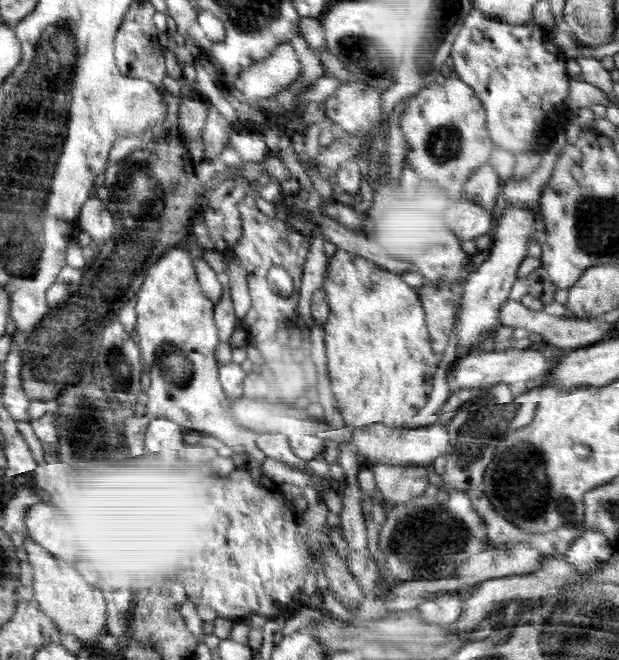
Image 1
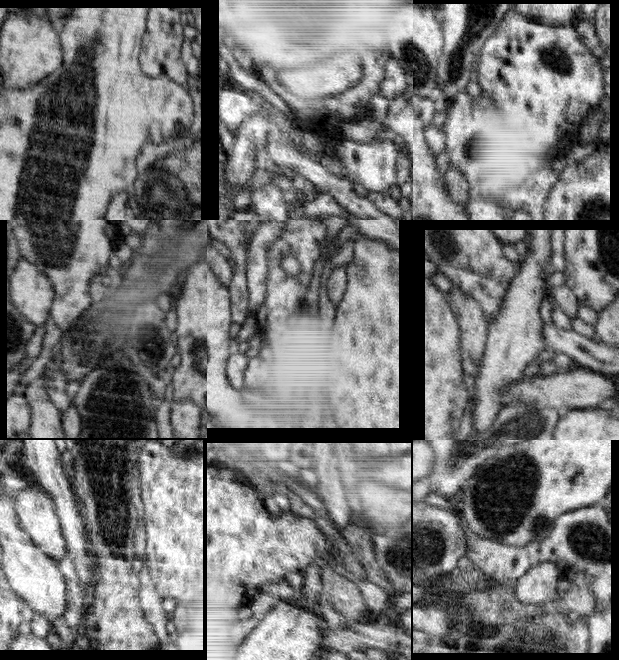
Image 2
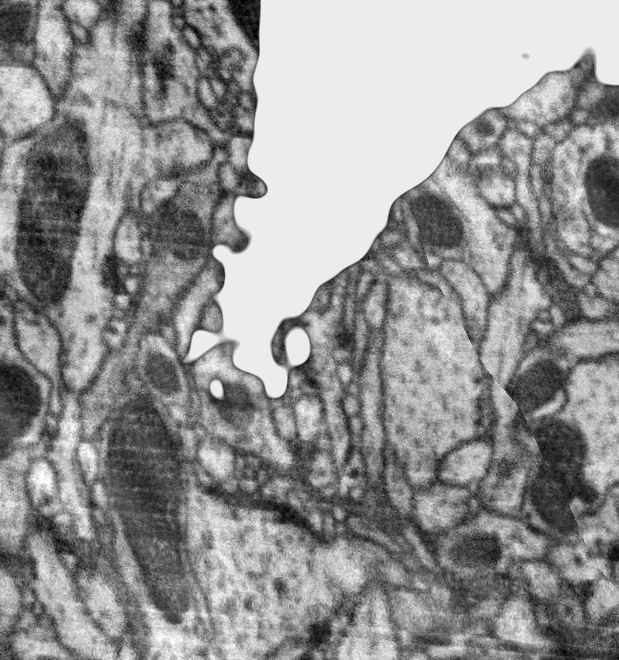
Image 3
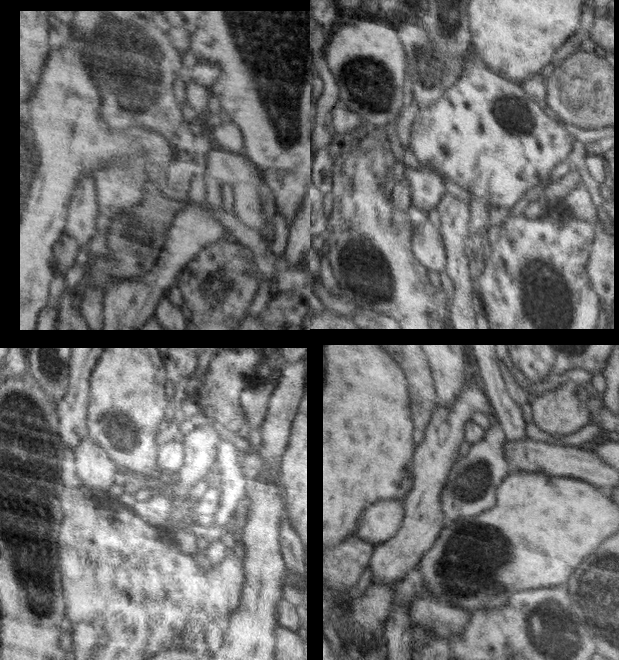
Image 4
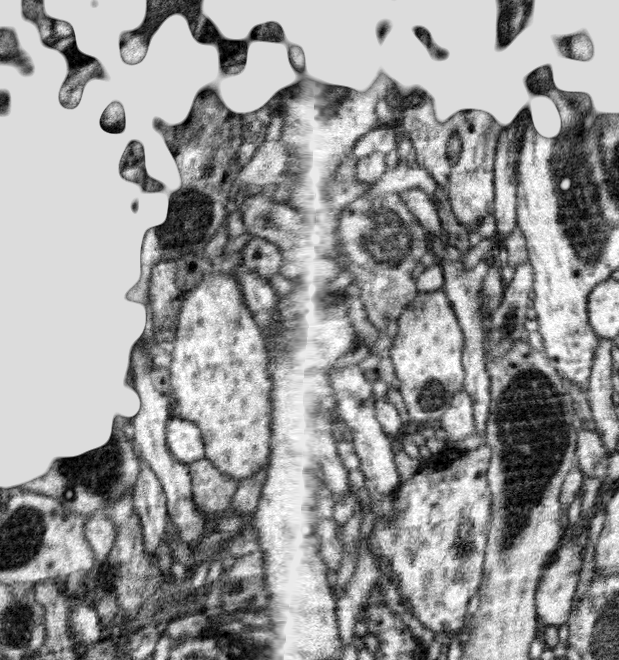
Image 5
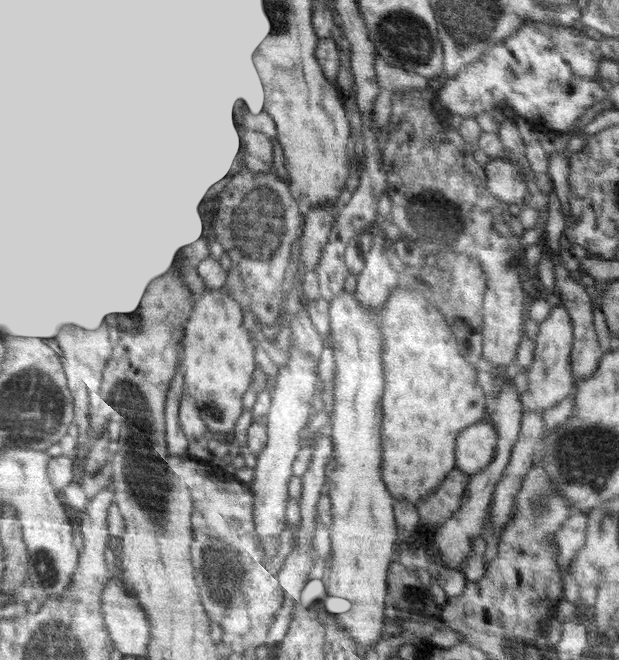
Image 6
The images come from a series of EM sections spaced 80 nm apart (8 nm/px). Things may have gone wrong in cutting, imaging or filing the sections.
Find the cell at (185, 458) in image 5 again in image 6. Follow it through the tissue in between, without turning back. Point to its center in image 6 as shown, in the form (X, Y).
(476, 448)

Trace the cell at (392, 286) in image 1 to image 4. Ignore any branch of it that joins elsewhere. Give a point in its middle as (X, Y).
(362, 451)

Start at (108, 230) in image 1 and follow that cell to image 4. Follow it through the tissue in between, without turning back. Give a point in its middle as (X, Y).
(81, 216)

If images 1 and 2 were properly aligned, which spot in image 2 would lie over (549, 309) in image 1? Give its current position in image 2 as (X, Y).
(582, 331)

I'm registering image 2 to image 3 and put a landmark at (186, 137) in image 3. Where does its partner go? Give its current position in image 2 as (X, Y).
(170, 97)

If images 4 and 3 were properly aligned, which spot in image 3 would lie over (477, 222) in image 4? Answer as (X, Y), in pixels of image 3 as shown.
(537, 145)

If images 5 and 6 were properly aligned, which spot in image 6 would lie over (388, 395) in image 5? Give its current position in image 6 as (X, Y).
(258, 404)

